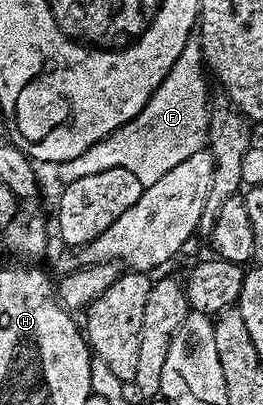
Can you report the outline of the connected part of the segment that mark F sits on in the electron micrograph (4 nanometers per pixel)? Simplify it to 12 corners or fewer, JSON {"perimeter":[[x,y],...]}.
{"perimeter":[[200,38],[130,123],[56,164],[58,184],[127,169],[147,188],[209,137]]}

